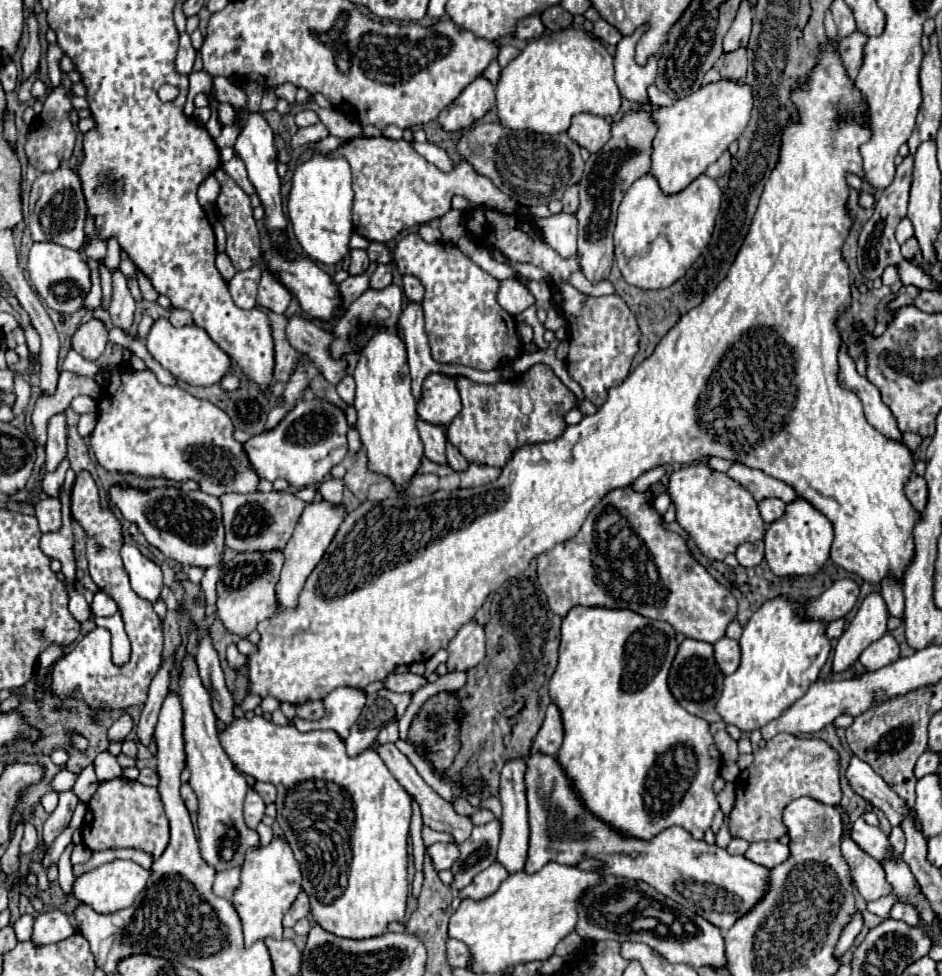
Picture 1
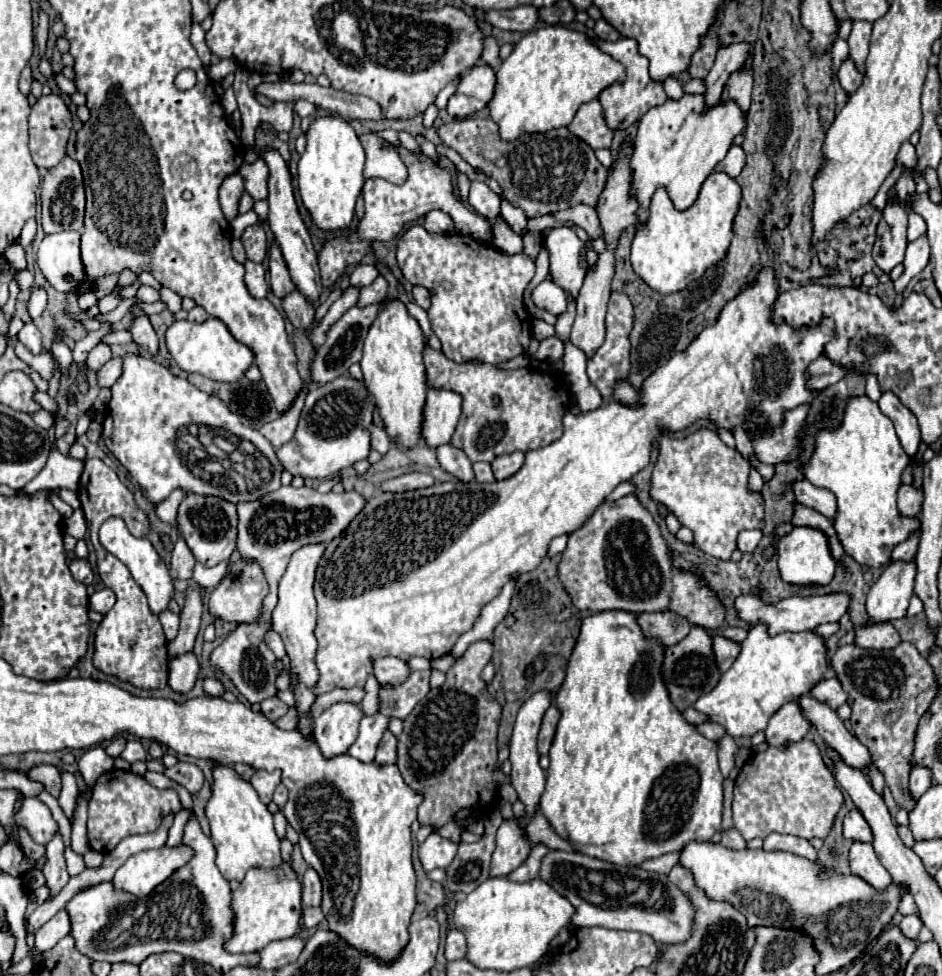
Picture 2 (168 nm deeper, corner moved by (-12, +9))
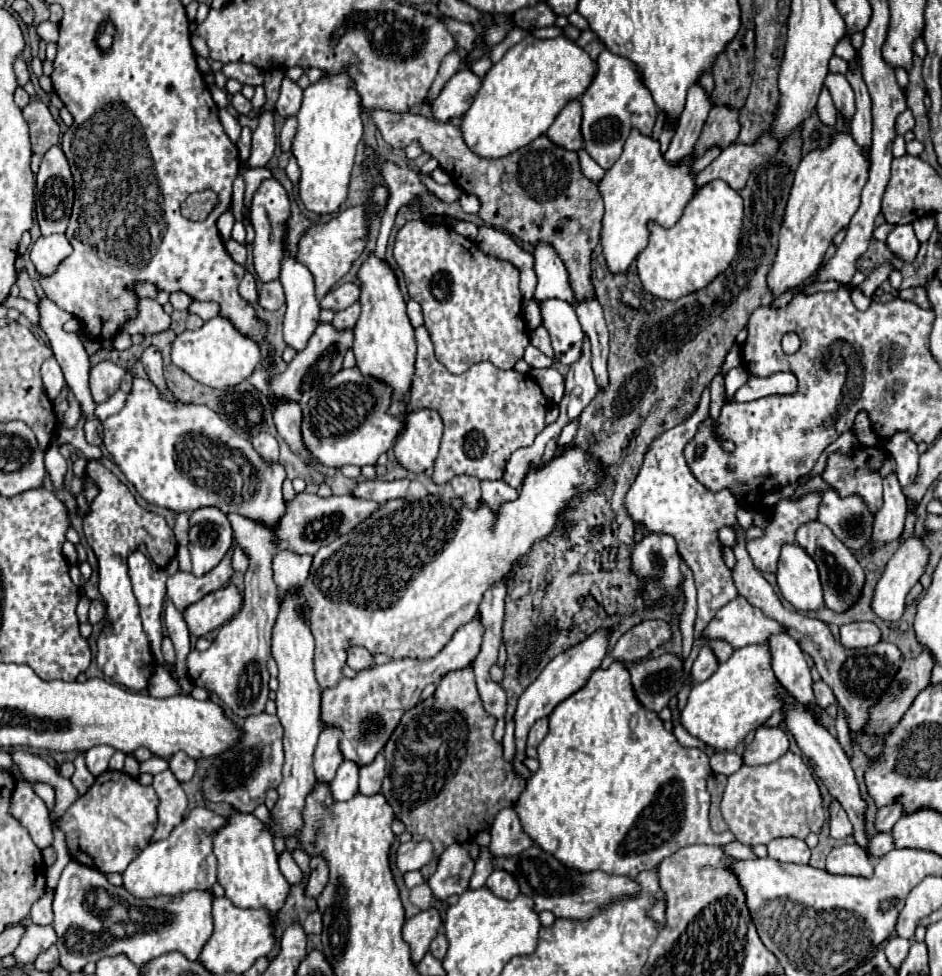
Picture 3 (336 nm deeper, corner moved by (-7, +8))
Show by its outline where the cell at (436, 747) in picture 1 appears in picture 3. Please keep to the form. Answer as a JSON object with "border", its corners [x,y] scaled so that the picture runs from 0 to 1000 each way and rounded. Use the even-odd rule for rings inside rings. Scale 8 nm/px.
{"border":[[[500,683],[475,690],[462,712],[447,718],[441,726],[434,726],[424,741],[424,747],[409,763],[409,798],[404,813],[417,827],[419,839],[438,856],[438,862],[458,862],[460,878],[455,886],[447,888],[447,897],[455,901],[466,884],[466,876],[481,864],[496,864],[508,851],[519,851],[530,829],[545,827],[551,813],[557,808],[557,798],[547,792],[545,782],[534,778],[534,765],[523,757],[525,737],[515,731],[504,704],[504,692]]]}

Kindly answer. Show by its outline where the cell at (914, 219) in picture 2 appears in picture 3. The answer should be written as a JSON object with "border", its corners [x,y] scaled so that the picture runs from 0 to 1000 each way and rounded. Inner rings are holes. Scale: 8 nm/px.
{"border":[[[952,231],[942,243],[942,253],[961,269],[969,269],[976,257],[976,247],[967,231]]]}

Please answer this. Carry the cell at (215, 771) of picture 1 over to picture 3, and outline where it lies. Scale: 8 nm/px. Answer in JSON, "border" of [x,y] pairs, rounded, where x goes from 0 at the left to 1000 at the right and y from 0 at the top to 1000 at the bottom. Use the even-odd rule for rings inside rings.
{"border":[[[249,831],[241,837],[241,845],[228,856],[226,876],[230,878],[230,903],[239,911],[239,919],[249,929],[283,931],[292,942],[307,917],[309,907],[296,892],[290,858],[283,847],[273,837]]]}

